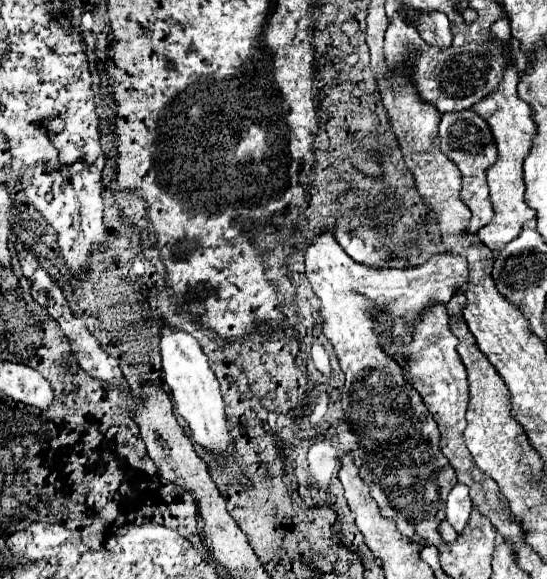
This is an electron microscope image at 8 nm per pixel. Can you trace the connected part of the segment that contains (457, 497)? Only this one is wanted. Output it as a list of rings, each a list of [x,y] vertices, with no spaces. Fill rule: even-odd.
[[[457,482],[447,498],[446,519],[457,532],[463,532],[463,528],[467,526],[469,514],[471,514],[469,488],[465,484]]]

